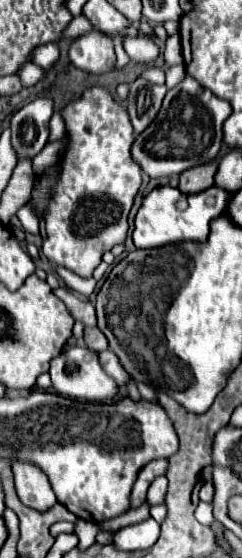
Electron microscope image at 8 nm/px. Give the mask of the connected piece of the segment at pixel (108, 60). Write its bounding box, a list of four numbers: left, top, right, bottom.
[70,32,116,74]

